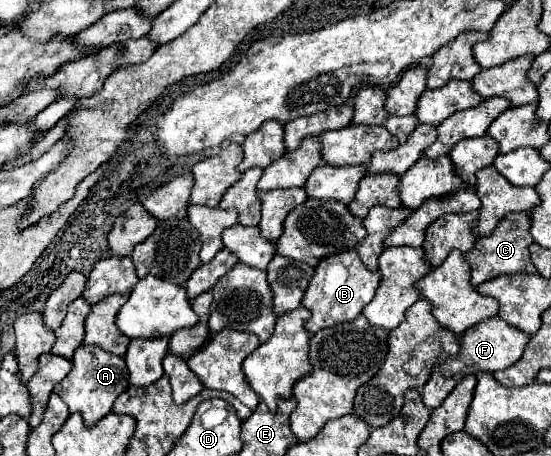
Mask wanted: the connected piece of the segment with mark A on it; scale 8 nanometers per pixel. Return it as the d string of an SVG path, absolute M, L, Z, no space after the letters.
M80 346L72 358L72 364L70 374L56 384L54 392L64 398L70 412L80 412L86 426L92 426L112 412L114 400L128 388L128 368L122 356L110 354L100 346Z

